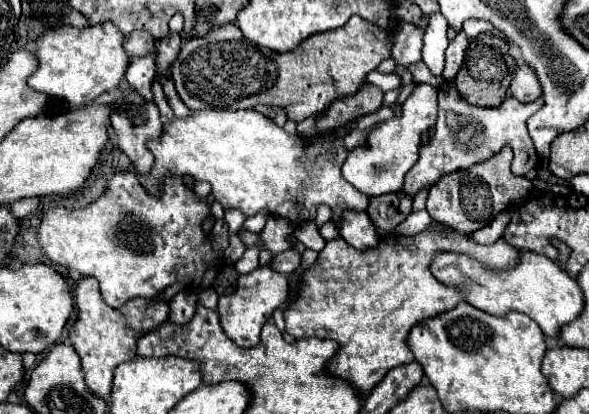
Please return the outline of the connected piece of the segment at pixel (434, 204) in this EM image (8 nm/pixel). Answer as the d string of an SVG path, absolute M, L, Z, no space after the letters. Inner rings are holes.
M503 146L489 160L473 164L465 170L445 174L439 182L435 182L429 188L429 198L427 198L429 216L435 222L451 226L461 234L471 234L471 232L483 228L485 224L489 224L511 202L521 200L533 188L533 184L527 178L519 178L519 176L511 174L511 170L509 170L511 158L513 158L513 150L509 146ZM499 184L503 184L503 192L499 192Z

